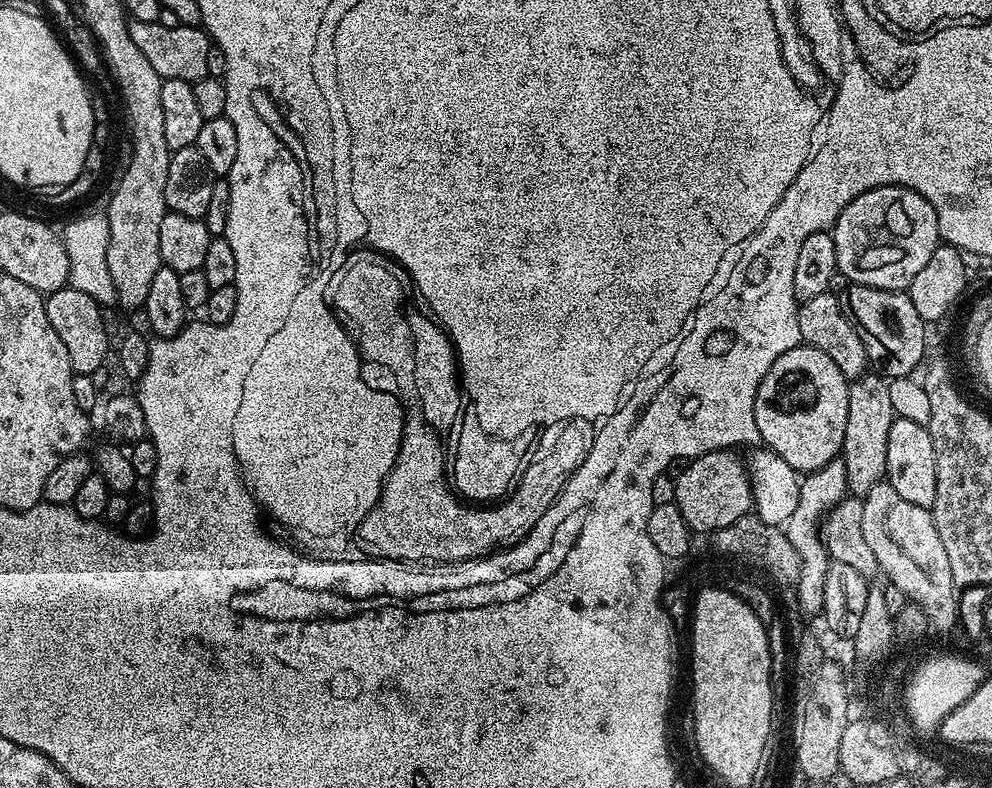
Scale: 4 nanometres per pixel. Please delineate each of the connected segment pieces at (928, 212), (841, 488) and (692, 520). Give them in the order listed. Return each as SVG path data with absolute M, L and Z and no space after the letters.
M896 184L875 188L854 198L854 202L842 210L838 222L830 231L834 238L836 267L845 281L895 292L907 290L910 282L914 282L915 276L922 271L922 266L926 266L930 254L934 254L934 250L942 243L934 206L930 206L922 194L909 188L899 188Z
M837 458L826 462L826 466L807 473L801 479L798 506L782 526L786 538L790 538L790 544L794 546L794 550L798 550L800 577L796 583L794 595L800 603L801 610L808 616L819 617L824 611L824 587L830 557L824 540L820 537L820 525L824 523L824 517L827 516L828 511L848 495L848 475L843 459Z
M732 450L707 452L689 459L686 471L676 477L675 503L693 533L717 532L753 511L752 480L748 477L748 466L736 455Z

